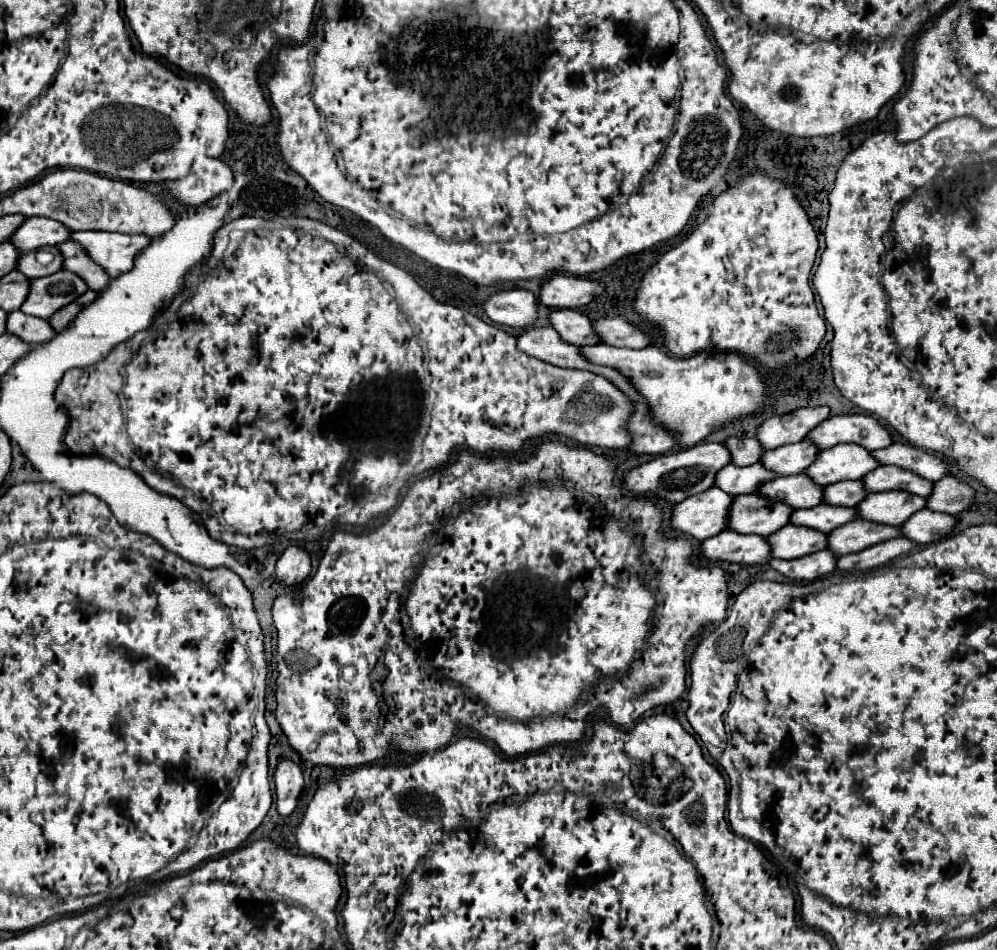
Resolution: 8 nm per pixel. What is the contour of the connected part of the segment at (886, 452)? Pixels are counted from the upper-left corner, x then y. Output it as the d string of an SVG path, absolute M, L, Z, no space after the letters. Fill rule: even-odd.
M893 443L885 449L873 451L871 455L879 461L879 465L897 465L927 481L939 481L943 475L947 475L947 463L941 457L915 449L911 445Z

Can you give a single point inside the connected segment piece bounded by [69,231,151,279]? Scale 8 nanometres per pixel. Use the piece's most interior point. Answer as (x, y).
(115, 252)

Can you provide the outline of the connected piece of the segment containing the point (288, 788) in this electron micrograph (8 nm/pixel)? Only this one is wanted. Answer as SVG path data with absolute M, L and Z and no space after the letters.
M281 759L275 769L275 805L279 815L287 817L297 807L299 795L304 787L304 777L299 765L291 759Z

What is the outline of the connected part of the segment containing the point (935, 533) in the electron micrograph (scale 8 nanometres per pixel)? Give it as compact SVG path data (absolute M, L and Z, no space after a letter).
M921 509L901 525L901 537L915 541L917 545L927 545L931 541L947 537L953 525L955 519L951 515L941 515L929 509Z

